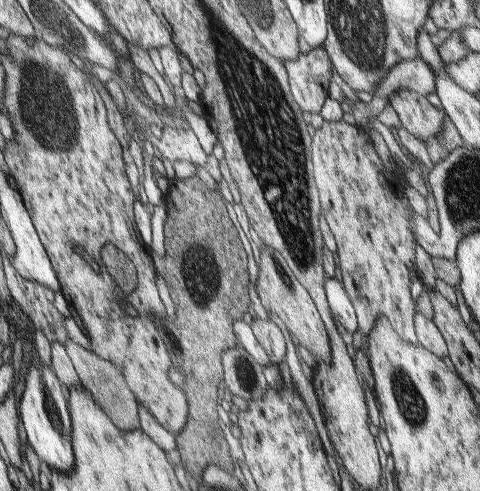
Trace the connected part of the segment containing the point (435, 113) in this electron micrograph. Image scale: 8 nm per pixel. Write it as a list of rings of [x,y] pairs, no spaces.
[[[397,90],[388,100],[402,127],[422,143],[435,138],[441,132],[445,116],[442,110],[433,107],[424,96],[409,90]]]

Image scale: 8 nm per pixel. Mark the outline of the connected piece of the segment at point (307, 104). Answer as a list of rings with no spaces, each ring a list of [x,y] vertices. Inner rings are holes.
[[[321,46],[312,48],[307,54],[298,53],[295,60],[282,62],[291,96],[303,112],[319,114],[325,102],[327,82],[331,80],[331,64],[327,55]]]

